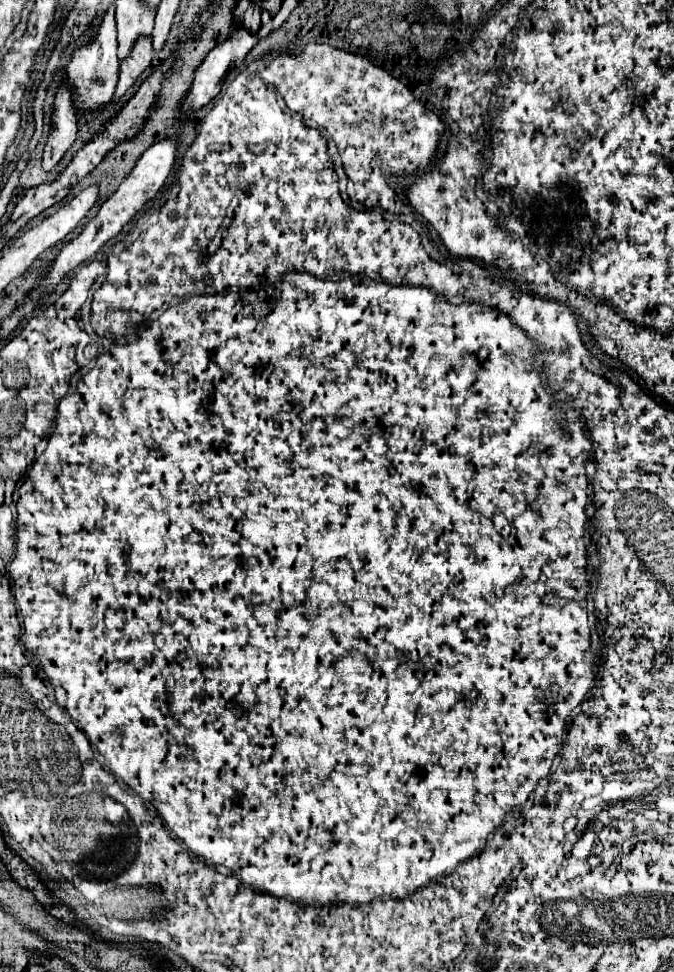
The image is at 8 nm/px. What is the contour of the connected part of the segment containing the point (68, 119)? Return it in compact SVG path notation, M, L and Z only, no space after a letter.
M68 83L60 87L54 101L54 117L52 117L52 133L44 147L44 171L52 171L64 157L64 153L72 147L76 141L76 109L72 105L72 95L68 89Z

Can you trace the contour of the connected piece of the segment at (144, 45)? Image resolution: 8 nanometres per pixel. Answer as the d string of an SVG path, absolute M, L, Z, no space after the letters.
M140 37L126 61L120 63L120 81L114 93L114 99L118 101L120 97L126 95L126 91L140 79L140 75L150 67L152 63L152 43L150 37Z

